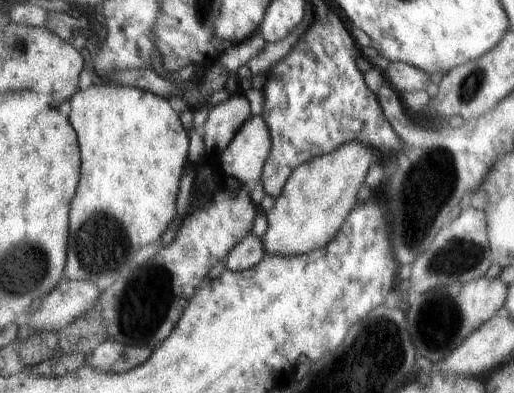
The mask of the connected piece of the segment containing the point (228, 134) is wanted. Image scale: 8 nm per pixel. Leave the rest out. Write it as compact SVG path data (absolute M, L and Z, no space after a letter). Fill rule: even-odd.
M231 94L226 101L210 106L210 114L203 126L204 150L224 150L251 116L251 106L245 95Z

